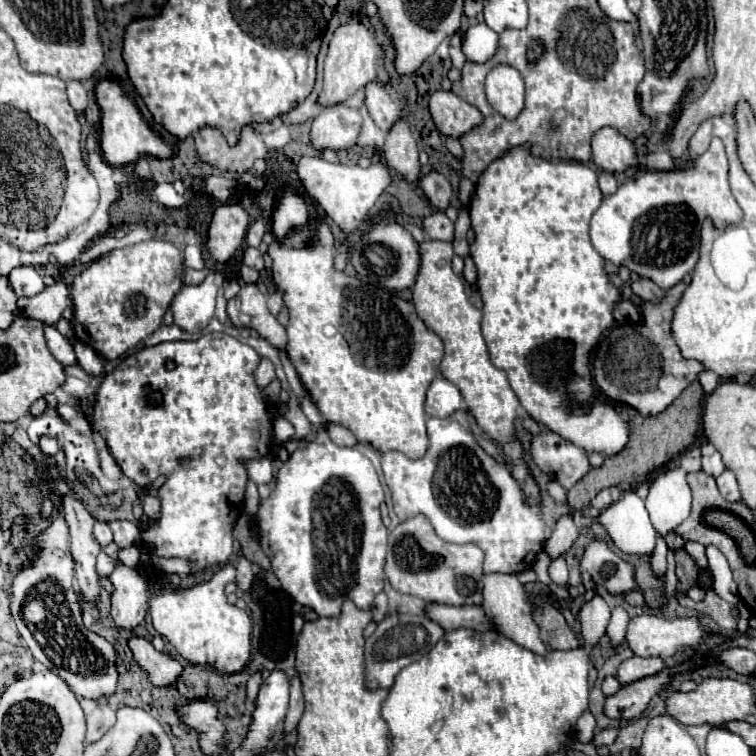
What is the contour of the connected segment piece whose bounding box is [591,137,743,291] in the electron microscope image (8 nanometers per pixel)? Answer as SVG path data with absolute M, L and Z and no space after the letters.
M719 137L711 141L711 147L701 153L693 165L673 171L641 171L627 183L623 183L613 195L605 197L601 207L591 217L591 243L601 257L615 263L617 267L627 265L629 271L639 277L655 281L663 291L677 285L687 273L691 273L699 261L699 243L701 243L701 225L703 219L711 219L717 229L739 223L743 213L729 189L729 161L725 157L725 145Z

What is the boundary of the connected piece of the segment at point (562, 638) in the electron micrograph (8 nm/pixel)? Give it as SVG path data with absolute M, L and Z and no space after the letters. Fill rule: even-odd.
M537 599L535 603L539 605L535 611L535 621L541 629L541 641L545 641L549 649L577 649L579 639L565 623L563 615L543 599Z

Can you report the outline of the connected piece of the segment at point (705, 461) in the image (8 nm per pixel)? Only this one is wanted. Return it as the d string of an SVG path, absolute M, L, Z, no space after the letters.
M717 451L713 455L703 455L701 457L701 467L703 467L705 473L709 473L713 477L717 477L717 475L721 475L725 471L725 465L723 465L721 455Z

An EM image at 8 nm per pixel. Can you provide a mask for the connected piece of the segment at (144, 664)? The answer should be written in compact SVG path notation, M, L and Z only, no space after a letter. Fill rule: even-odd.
M131 635L127 643L129 643L129 649L133 651L133 659L149 675L149 681L155 687L169 687L179 681L185 669L179 659L175 659L169 653L157 651L151 645L151 641L141 635Z

